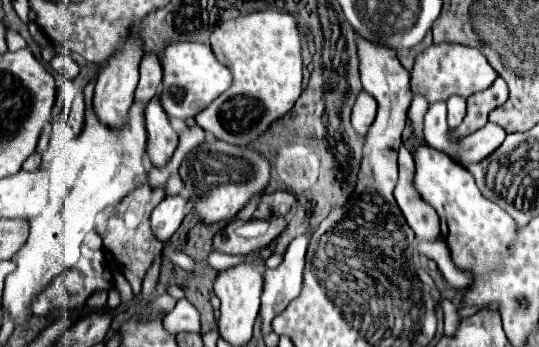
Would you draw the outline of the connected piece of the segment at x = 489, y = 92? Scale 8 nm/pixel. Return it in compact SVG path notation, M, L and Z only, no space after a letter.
M497 77L491 87L487 87L481 93L475 93L467 99L467 117L463 119L461 129L449 131L451 139L453 141L463 139L467 135L475 133L477 129L481 129L487 123L487 115L493 109L497 109L499 105L503 105L505 101L507 101L507 83L501 77Z

